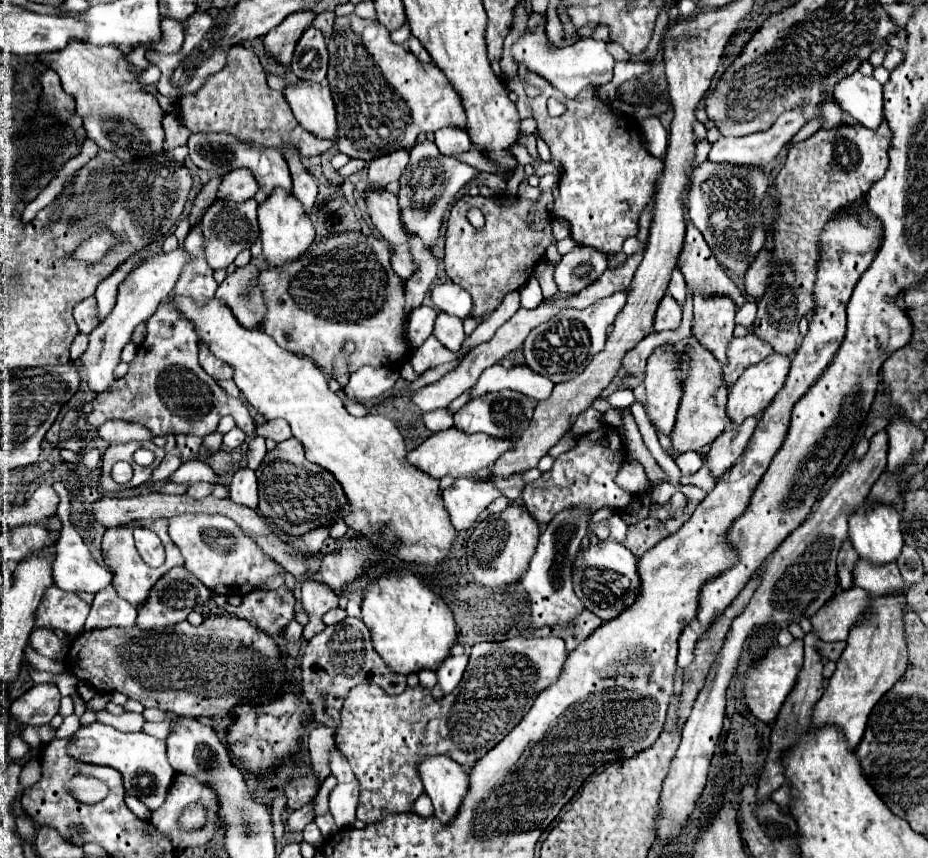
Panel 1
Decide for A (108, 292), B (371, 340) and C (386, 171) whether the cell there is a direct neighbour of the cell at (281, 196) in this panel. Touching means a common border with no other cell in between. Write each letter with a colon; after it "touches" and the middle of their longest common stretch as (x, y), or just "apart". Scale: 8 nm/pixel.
A: apart
B: touches (293, 259)
C: apart

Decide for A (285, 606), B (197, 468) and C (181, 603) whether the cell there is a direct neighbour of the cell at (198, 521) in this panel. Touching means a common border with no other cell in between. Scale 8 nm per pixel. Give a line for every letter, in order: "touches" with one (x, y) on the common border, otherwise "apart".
A: touches (275, 589)
B: apart
C: touches (198, 579)

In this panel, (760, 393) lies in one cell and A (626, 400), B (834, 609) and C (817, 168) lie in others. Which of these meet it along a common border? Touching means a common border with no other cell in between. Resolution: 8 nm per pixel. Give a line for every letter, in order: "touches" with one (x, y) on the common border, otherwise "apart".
A: apart
B: apart
C: touches (781, 355)

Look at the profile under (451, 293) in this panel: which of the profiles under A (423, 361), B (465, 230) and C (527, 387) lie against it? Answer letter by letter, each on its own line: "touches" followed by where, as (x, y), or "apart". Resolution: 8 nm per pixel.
A: apart
B: touches (467, 292)
C: apart

